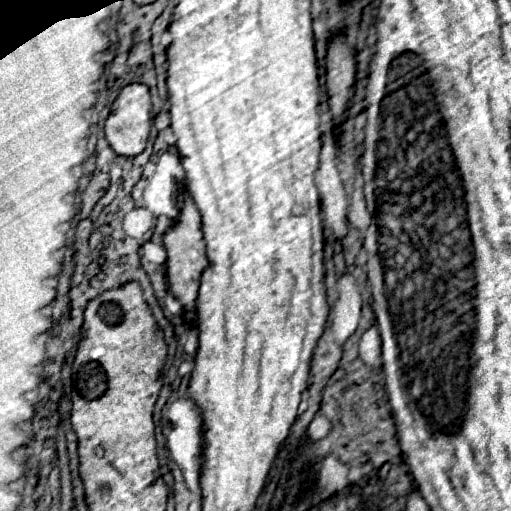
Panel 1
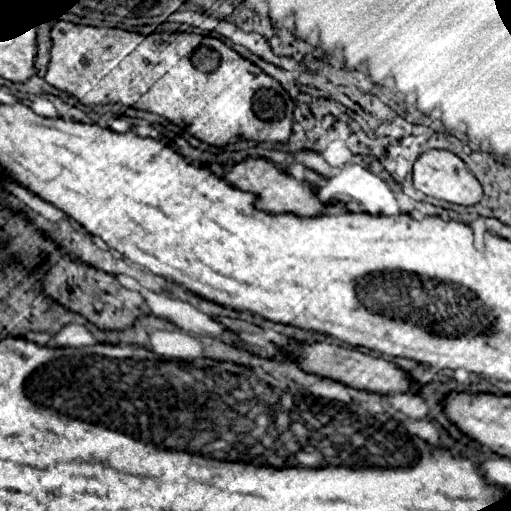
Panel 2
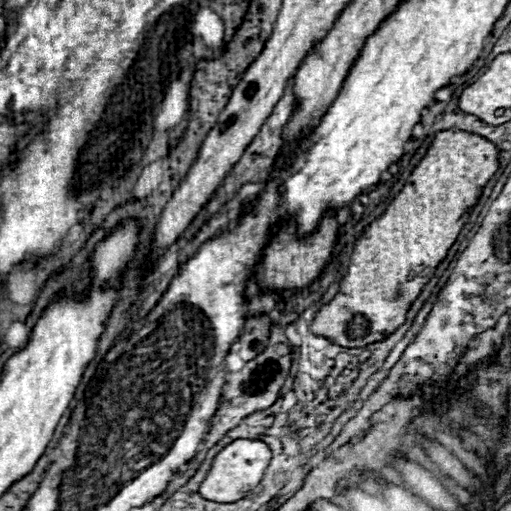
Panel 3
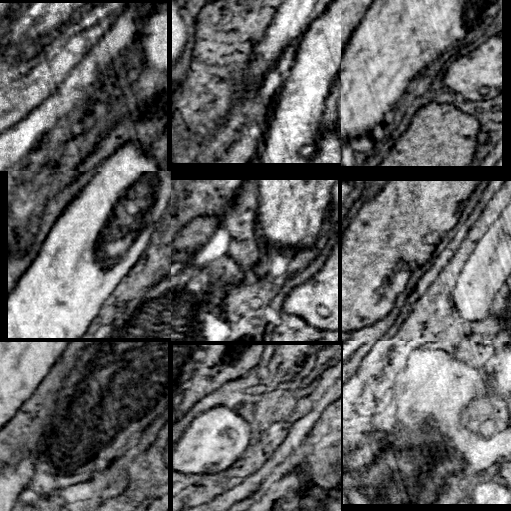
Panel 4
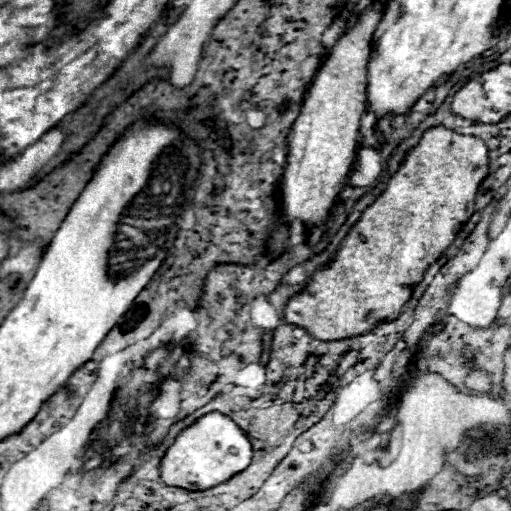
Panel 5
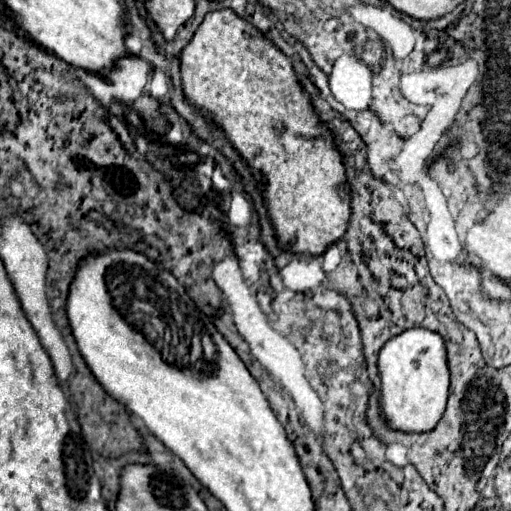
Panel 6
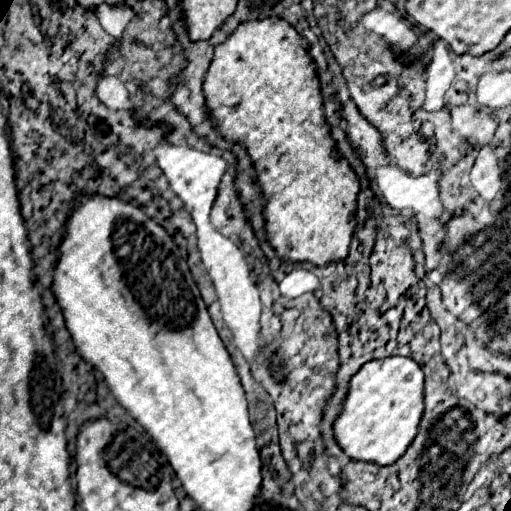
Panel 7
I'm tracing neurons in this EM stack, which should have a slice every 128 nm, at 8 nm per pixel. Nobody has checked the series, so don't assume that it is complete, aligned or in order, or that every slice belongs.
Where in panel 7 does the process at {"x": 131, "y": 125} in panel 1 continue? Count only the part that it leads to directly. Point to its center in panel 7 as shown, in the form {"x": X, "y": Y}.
{"x": 385, "y": 407}

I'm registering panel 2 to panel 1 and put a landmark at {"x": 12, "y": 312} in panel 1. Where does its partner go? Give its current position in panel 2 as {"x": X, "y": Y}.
{"x": 295, "y": 0}

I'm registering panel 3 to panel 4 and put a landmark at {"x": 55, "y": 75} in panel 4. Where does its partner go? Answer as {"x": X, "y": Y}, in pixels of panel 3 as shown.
{"x": 54, "y": 110}

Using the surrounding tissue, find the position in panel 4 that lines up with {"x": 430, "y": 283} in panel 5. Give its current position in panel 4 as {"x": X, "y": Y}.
{"x": 418, "y": 270}

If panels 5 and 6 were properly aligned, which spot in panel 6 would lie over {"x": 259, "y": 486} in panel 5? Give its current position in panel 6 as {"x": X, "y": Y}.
{"x": 475, "y": 326}

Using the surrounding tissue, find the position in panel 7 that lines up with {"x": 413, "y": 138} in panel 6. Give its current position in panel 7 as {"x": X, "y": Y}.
{"x": 440, "y": 163}

